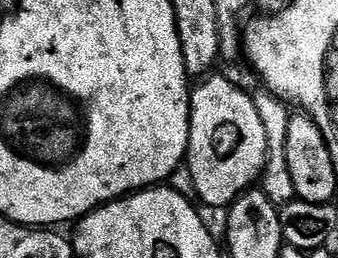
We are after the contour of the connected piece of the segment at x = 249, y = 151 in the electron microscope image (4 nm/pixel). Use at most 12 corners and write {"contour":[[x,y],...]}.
{"contour":[[220,72],[190,94],[186,167],[205,207],[268,158],[255,97]]}

